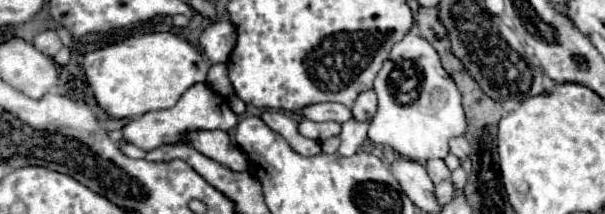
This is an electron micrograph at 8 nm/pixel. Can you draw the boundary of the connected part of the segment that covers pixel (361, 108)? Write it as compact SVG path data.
M366 90L356 98L352 106L352 114L356 120L372 120L374 112L376 112L376 92Z

